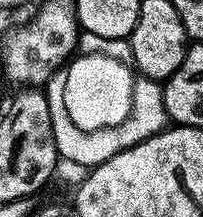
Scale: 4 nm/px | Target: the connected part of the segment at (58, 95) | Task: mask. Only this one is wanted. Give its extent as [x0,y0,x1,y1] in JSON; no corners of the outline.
[44,76,167,169]

